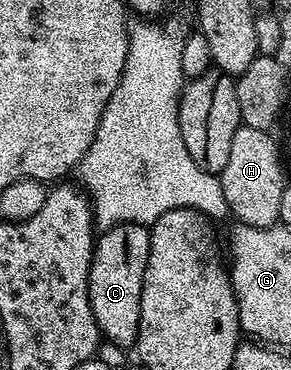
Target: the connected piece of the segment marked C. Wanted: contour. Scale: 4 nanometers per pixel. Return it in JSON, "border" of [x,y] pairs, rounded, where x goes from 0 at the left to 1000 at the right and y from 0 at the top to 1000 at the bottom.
{"border":[[[409,605],[354,619],[326,641],[302,722],[302,803],[323,870],[368,927],[430,946],[474,914],[488,849],[488,751],[515,697],[515,624],[488,605]]]}

